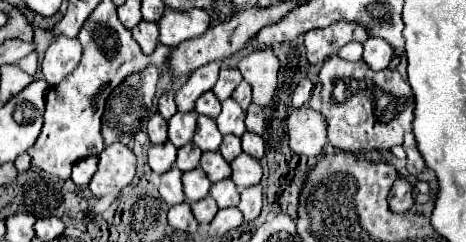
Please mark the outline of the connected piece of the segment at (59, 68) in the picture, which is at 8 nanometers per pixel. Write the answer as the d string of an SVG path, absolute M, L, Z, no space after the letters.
M66 36L54 38L40 64L46 82L50 86L60 84L70 72L74 72L74 68L80 62L80 56L82 56L82 44L78 40Z

